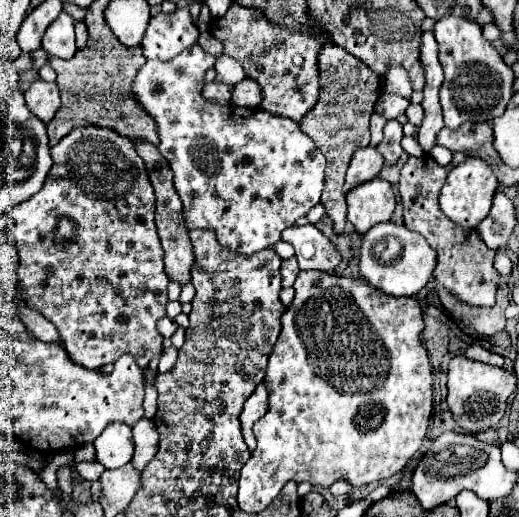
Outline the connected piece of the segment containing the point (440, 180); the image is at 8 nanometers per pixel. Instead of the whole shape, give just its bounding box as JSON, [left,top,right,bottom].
[399,158,501,306]

